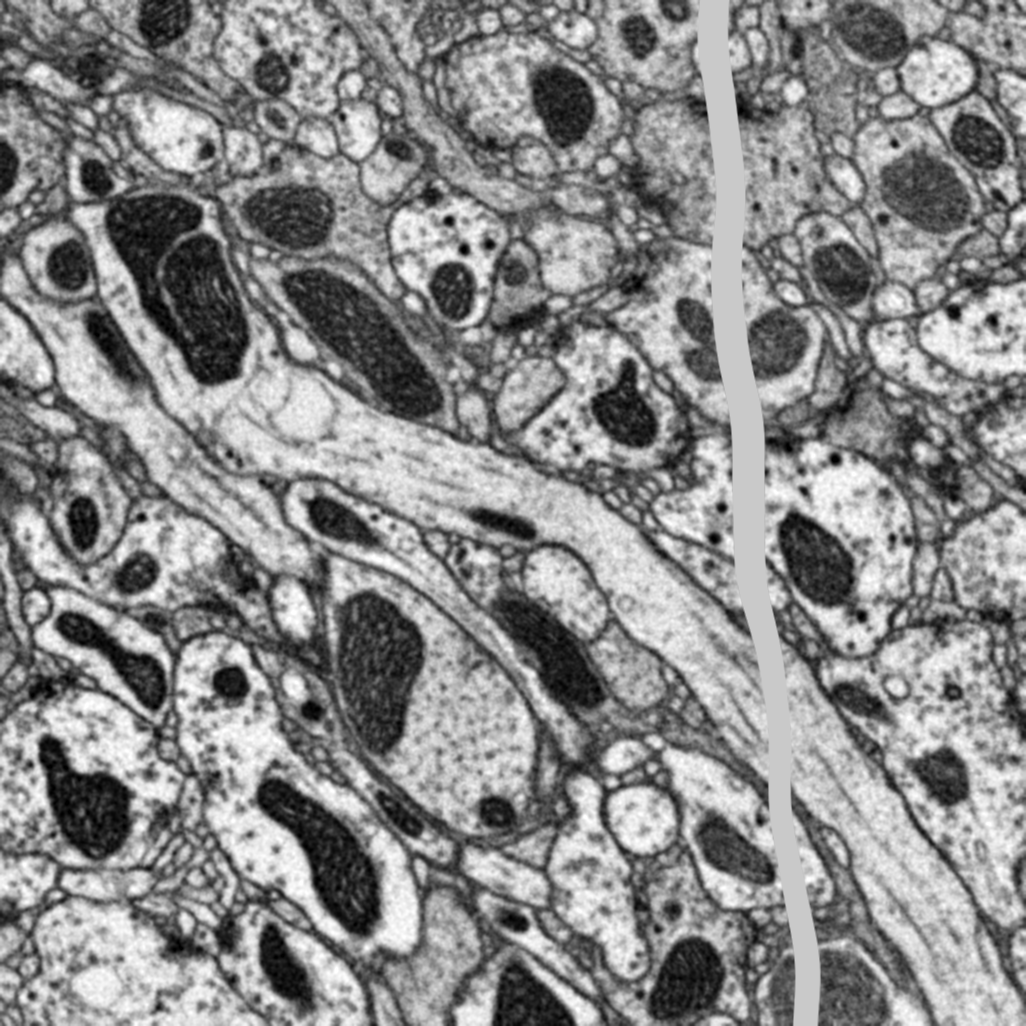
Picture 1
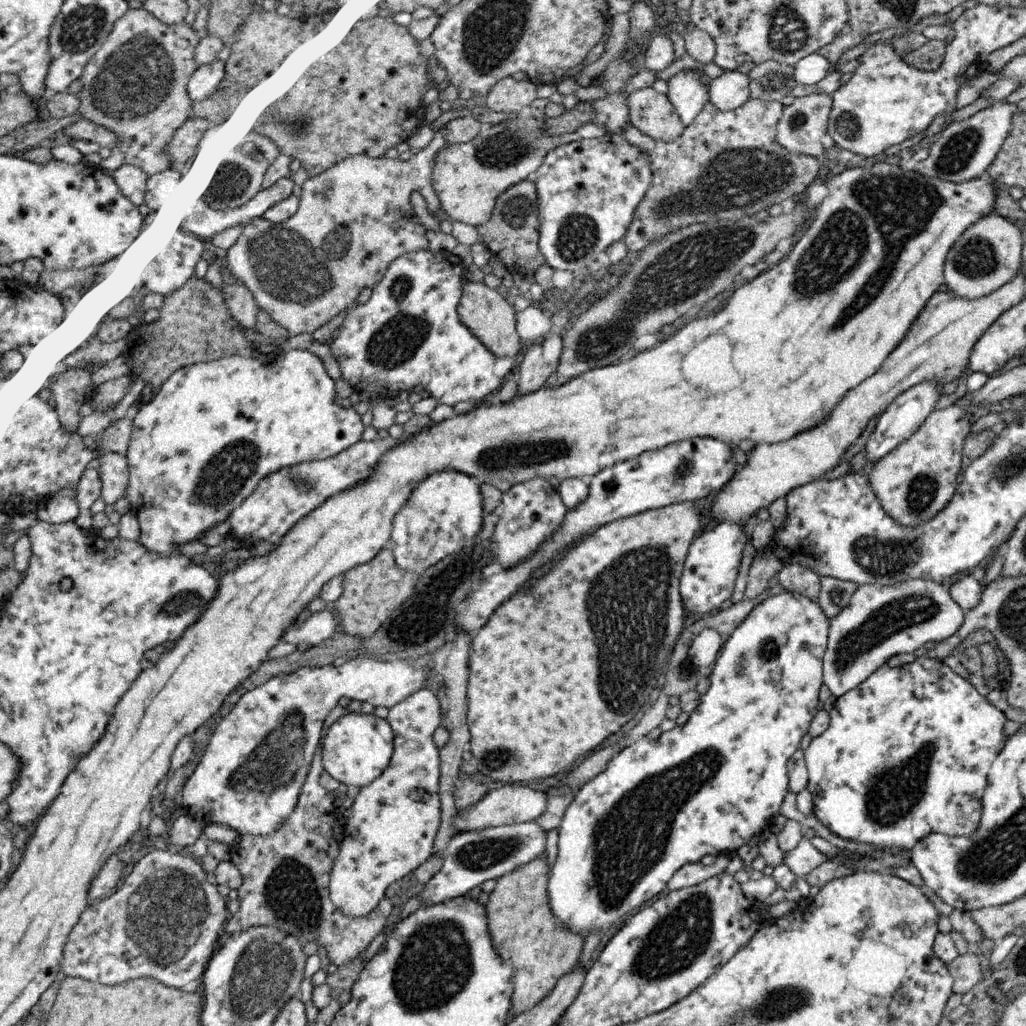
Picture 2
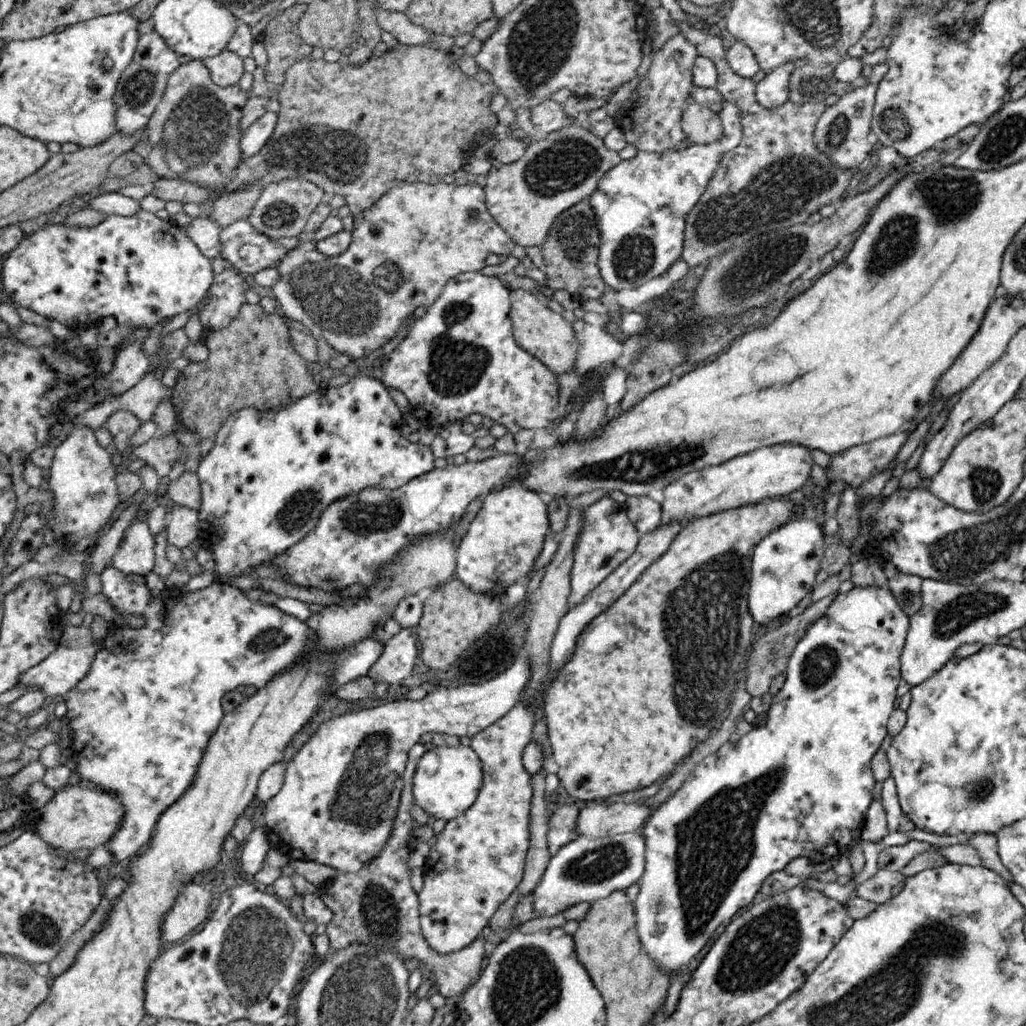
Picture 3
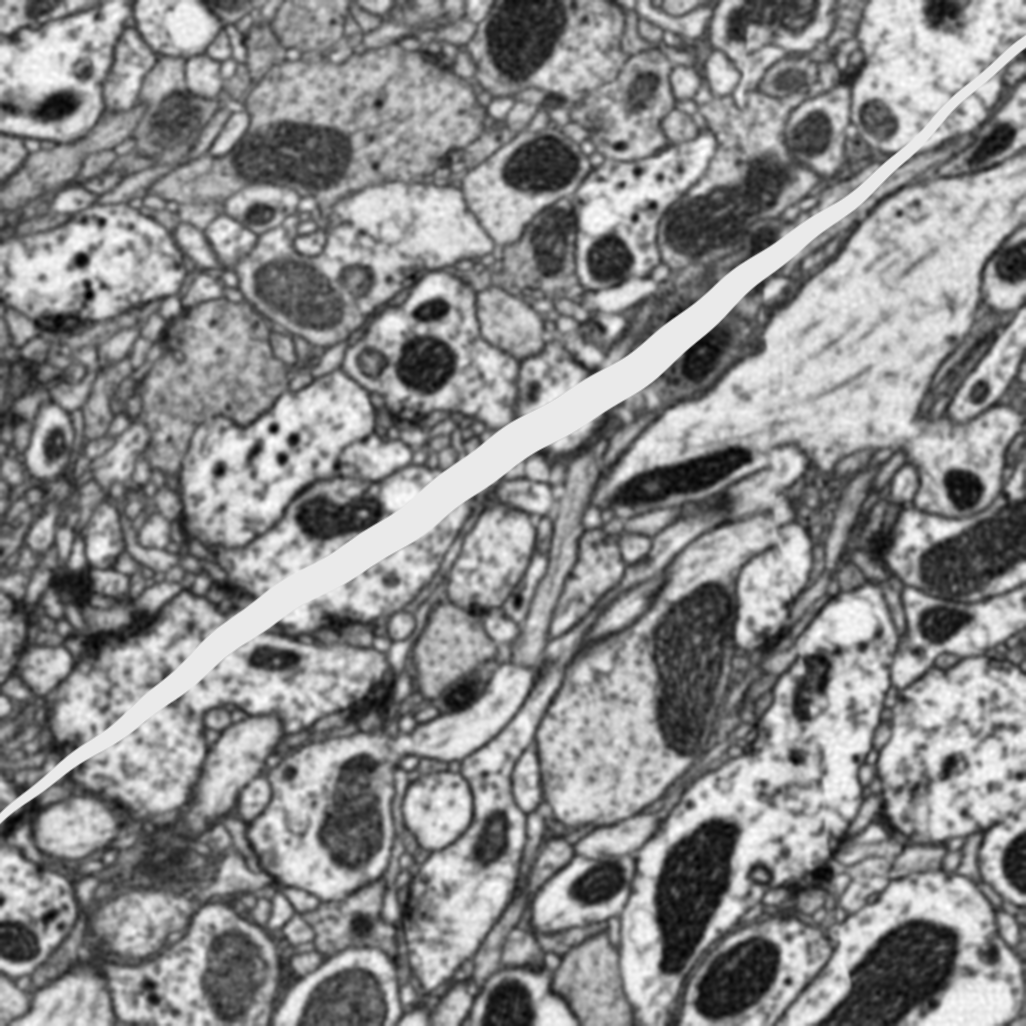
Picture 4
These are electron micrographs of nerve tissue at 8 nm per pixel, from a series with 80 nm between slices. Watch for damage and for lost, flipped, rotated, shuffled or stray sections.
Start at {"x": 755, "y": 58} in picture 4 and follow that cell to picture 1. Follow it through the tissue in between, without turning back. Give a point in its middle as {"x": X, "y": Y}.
{"x": 317, "y": 136}

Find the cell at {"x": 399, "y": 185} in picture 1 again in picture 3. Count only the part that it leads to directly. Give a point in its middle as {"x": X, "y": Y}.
{"x": 700, "y": 126}

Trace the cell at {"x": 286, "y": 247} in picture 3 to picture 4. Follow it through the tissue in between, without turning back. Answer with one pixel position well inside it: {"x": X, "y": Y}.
{"x": 234, "y": 241}

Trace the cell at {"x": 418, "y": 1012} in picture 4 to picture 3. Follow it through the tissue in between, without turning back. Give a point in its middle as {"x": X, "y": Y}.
{"x": 417, "y": 1023}

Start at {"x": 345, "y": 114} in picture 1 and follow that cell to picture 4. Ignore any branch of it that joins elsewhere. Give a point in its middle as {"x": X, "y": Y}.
{"x": 616, "y": 210}

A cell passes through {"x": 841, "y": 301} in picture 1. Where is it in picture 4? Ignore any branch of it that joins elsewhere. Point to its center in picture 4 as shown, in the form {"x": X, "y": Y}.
{"x": 263, "y": 207}

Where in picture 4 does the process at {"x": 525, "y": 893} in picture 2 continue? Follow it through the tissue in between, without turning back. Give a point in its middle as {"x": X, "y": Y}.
{"x": 589, "y": 978}

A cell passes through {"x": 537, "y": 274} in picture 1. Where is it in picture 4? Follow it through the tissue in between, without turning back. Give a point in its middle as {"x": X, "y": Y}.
{"x": 543, "y": 259}

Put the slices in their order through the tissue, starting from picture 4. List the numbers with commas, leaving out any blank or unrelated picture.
4, 3, 2, 1

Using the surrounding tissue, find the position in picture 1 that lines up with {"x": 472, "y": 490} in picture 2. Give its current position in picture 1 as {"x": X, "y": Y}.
{"x": 533, "y": 556}

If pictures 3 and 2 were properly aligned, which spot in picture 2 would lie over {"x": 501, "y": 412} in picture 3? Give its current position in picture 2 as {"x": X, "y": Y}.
{"x": 437, "y": 385}

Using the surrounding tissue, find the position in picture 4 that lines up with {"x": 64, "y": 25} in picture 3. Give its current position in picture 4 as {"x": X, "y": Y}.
{"x": 42, "y": 21}

